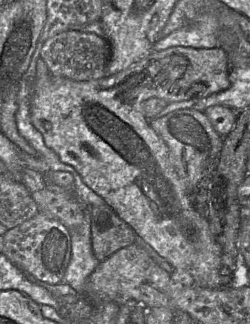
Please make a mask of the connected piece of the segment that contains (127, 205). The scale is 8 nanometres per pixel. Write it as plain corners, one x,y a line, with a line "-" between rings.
176,46
160,51
153,50
146,57
132,64
127,69
99,79
75,81
67,78
55,77
50,73
47,76
40,76
34,80
31,98
31,122
42,134
45,145
53,150
63,163
71,165
81,176
84,183
101,196
118,216
130,225
140,238
148,243
161,257
167,260
175,270
184,270
190,273
194,278
194,285
201,288
218,289
228,287
233,281
233,274
230,273
222,262
221,247
212,233
209,220
195,207
190,193
178,177
170,160
168,146
151,127
148,121
149,119
144,115
143,102
149,98
160,98
167,103
205,98
230,87
229,72
230,62
226,52
222,48
198,49

